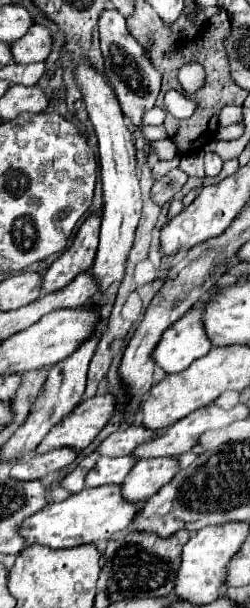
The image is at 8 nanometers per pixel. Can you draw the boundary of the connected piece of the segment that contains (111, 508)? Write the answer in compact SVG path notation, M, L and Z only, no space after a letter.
M105 485L101 489L83 489L79 493L69 495L61 503L53 503L33 517L25 519L21 525L21 535L25 543L39 543L51 549L67 549L85 543L95 543L99 539L109 539L121 531L125 531L137 513L141 511L141 503L131 503L121 497L121 485Z

